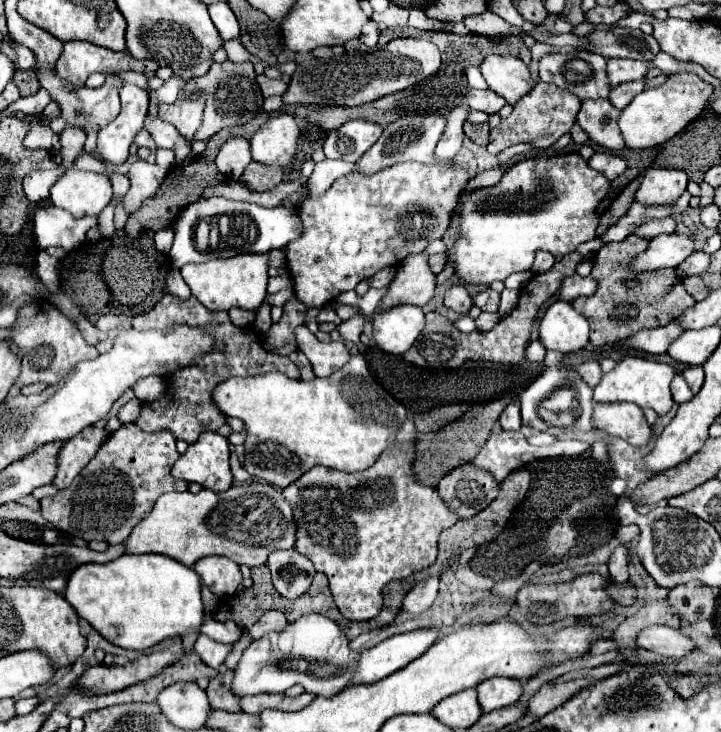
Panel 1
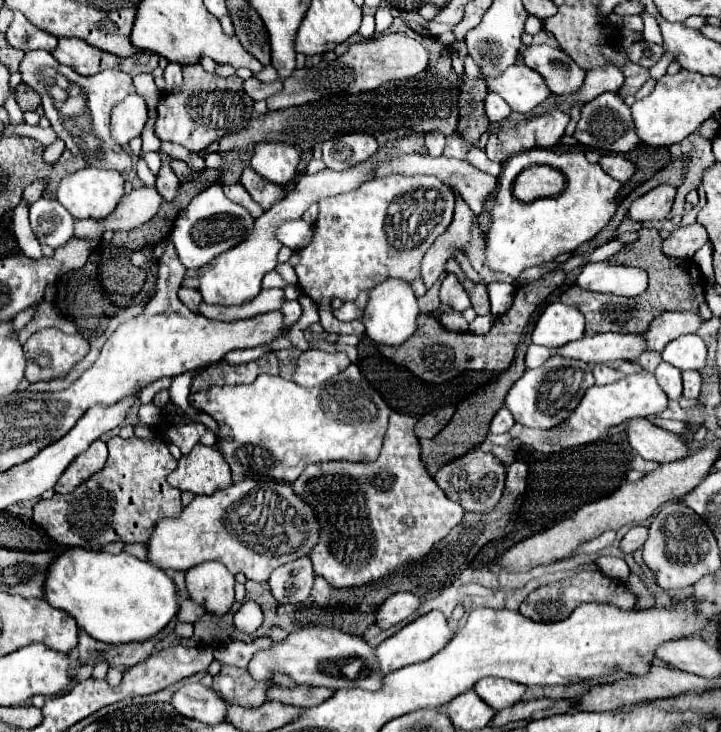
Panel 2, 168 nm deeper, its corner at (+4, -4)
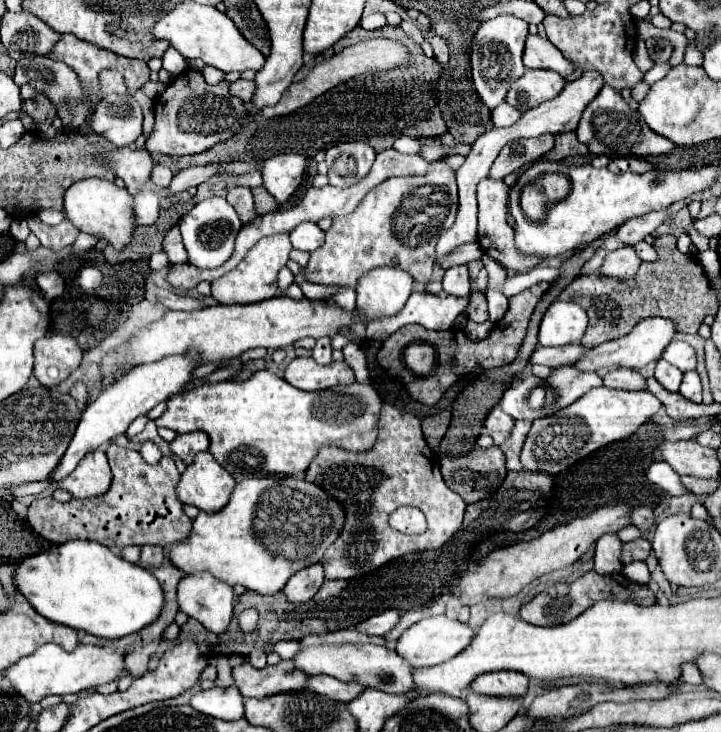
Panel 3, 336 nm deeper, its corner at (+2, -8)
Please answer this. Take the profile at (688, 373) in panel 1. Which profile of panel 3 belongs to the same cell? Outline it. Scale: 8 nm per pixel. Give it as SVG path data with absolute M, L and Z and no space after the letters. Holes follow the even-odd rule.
M686 372L680 384L680 394L692 402L702 402L702 384L698 372Z

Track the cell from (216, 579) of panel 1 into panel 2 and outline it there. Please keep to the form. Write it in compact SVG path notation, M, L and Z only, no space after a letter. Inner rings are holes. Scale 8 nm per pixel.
M202 562L186 572L186 588L194 602L222 616L234 602L234 574L222 562Z

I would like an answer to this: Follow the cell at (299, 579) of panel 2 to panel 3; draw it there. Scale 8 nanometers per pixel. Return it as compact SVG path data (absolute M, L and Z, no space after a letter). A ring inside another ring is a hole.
M318 562L294 574L288 580L284 594L288 596L290 602L308 602L320 590L322 582L324 582L324 566L322 562Z

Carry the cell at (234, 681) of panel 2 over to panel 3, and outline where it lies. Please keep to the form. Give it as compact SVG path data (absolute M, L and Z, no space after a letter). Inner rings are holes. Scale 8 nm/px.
M282 660L274 666L266 664L260 670L244 662L232 670L232 676L244 698L264 698L270 694L300 690L308 680L308 676L290 660Z

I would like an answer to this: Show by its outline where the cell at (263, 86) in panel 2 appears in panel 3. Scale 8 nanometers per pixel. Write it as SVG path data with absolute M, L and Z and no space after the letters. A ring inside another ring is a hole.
M236 80L230 84L230 94L244 100L244 102L250 102L254 96L254 86L248 80Z

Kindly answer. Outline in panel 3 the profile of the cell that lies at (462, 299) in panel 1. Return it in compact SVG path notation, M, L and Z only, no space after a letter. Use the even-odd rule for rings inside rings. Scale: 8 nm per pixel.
M462 264L462 266L448 268L442 284L444 284L444 290L448 294L468 296L470 294L470 274L468 274L468 266Z

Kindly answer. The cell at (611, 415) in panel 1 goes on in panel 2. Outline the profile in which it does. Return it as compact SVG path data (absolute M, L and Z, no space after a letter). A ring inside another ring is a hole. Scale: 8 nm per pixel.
M632 418L624 428L630 446L644 458L660 464L680 460L688 454L690 444L684 446L676 434L654 426L648 418Z

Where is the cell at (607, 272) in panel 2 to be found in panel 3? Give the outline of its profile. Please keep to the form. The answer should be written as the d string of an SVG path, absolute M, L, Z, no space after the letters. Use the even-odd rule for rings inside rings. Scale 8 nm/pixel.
M622 246L606 256L606 260L600 268L600 274L620 278L620 280L630 280L636 274L640 264L642 264L642 260L636 254L634 246Z

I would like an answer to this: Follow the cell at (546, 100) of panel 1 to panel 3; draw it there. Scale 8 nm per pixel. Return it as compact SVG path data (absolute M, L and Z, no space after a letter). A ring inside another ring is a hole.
M552 134L514 140L514 142L506 144L500 150L498 158L494 160L494 164L492 164L490 172L488 172L488 178L504 180L508 174L512 174L512 172L540 160L552 146L554 146L554 136Z

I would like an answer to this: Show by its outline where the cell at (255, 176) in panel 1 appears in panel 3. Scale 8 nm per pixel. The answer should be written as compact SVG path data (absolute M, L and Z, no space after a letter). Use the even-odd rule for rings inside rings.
M254 188L254 190L252 190L252 194L254 194L254 208L256 208L256 212L258 212L260 216L262 216L262 214L268 214L268 212L278 210L276 200L268 194L268 190L266 190L266 188Z

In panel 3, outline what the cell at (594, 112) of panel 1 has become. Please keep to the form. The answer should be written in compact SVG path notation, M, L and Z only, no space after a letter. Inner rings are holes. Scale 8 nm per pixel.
M608 84L602 86L598 96L586 106L582 120L576 128L578 140L588 146L592 154L606 154L610 158L628 158L628 156L656 156L666 154L676 148L674 142L664 136L652 132L640 112L630 110L628 102L620 96L620 92Z

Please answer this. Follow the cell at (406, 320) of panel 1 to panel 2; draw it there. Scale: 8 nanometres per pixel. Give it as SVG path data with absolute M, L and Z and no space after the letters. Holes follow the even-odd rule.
M390 278L384 284L372 288L366 310L364 310L364 326L366 326L366 334L376 342L376 344L384 344L384 346L400 346L404 344L414 332L416 332L416 320L418 320L418 302L414 292L410 290L410 286L404 280L396 280Z

